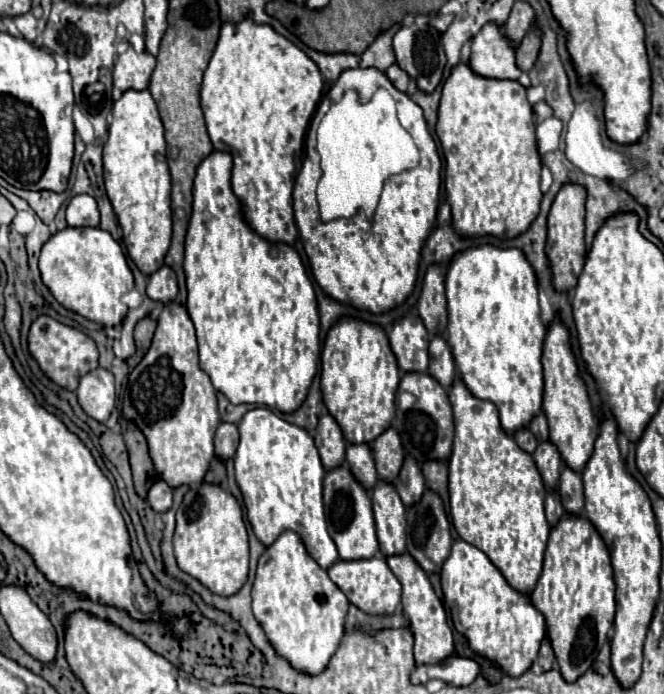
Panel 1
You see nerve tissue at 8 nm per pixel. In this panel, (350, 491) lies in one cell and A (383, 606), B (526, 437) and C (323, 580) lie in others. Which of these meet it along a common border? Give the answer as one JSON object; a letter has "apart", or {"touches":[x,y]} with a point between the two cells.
{"A":{"touches":[359,558]},"B":"apart","C":"apart"}

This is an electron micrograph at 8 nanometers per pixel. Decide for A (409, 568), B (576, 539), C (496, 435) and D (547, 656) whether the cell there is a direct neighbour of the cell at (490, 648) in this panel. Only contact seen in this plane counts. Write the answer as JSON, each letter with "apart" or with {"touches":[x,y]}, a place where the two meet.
{"A":{"touches":[445,606]},"B":{"touches":[539,612]},"C":{"touches":[494,566]},"D":{"touches":[539,650]}}

